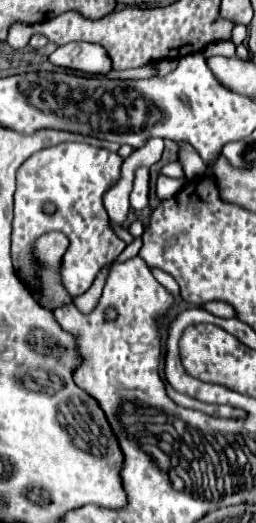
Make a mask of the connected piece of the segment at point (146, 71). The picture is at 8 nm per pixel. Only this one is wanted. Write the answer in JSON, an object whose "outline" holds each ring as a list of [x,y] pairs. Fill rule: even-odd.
{"outline":[[[146,64],[146,66],[142,66],[142,68],[124,70],[124,72],[110,70],[108,76],[110,76],[110,78],[152,78],[152,76],[154,76],[154,66],[152,66],[152,64]]]}

